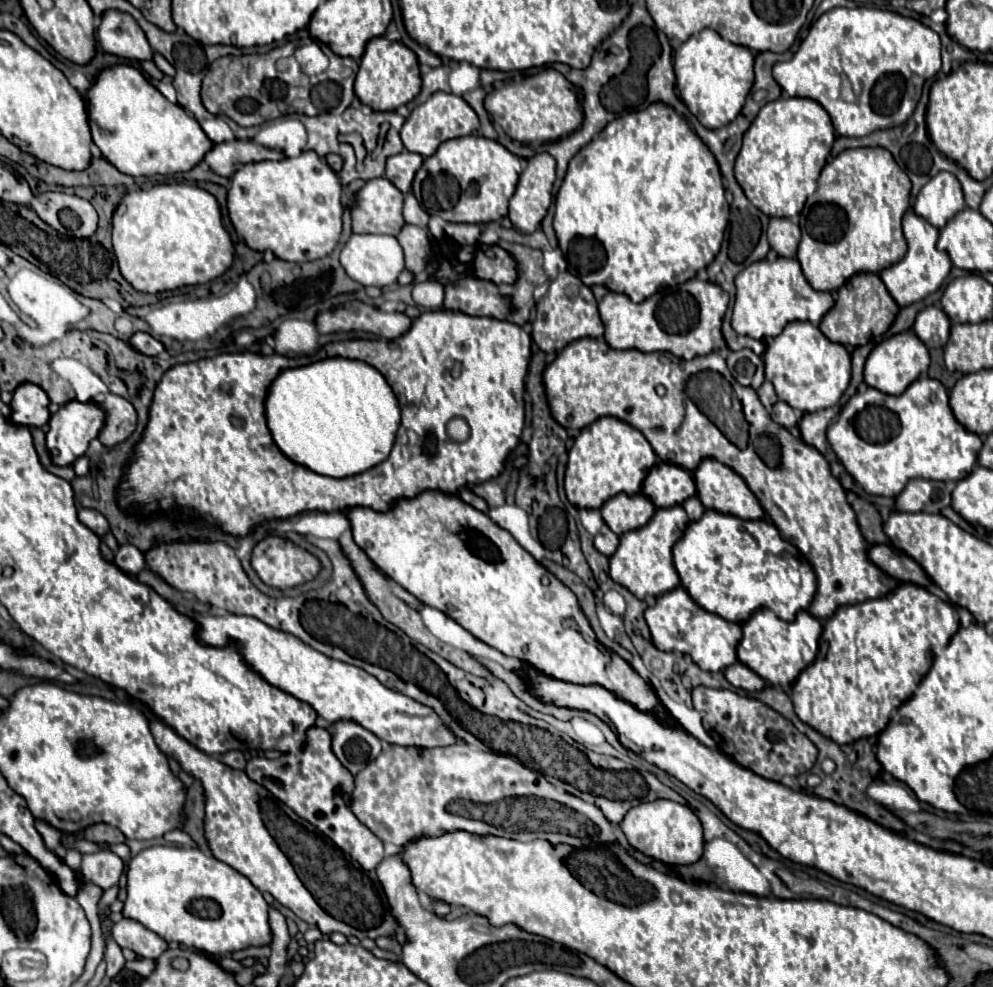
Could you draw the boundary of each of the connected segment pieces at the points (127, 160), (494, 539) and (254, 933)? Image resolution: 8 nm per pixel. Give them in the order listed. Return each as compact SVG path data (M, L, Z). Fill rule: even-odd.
M113 65L113 67L105 67L105 69L97 71L95 83L83 93L83 99L87 103L93 143L101 149L103 157L125 175L149 177L149 175L157 175L157 173L167 175L167 173L189 171L213 147L213 141L203 133L199 123L193 117L187 117L185 109L167 101L135 67Z
M423 491L415 499L397 501L395 507L387 513L355 507L347 509L345 515L351 521L355 543L389 579L413 593L421 603L431 605L455 619L489 647L501 651L507 657L515 657L527 665L533 665L533 669L545 673L547 677L569 681L575 685L601 685L635 709L641 709L643 713L653 713L655 717L661 717L661 721L673 721L665 705L659 701L659 695L653 691L651 683L643 679L625 659L621 659L595 639L595 631L591 629L575 593L551 571L547 571L539 561L535 561L513 539L509 531L501 529L485 513L463 503L457 495ZM469 531L479 531L481 535L485 535L485 539L489 539L499 549L499 561L487 561L479 557L469 545ZM563 619L573 619L577 623L577 629L563 627Z
M149 847L127 867L123 917L139 921L161 939L225 955L247 945L271 943L267 901L253 883L233 867L191 847Z

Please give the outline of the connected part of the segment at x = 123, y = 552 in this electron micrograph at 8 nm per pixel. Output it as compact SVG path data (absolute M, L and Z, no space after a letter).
M121 545L115 553L115 565L123 573L135 577L145 567L145 559L143 559L143 553L135 545Z

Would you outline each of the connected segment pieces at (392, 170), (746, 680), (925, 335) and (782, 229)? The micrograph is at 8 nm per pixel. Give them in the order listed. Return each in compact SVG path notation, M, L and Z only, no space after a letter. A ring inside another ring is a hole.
M403 149L401 153L389 157L387 161L387 169L385 169L385 177L403 193L407 193L411 189L411 181L417 173L417 169L421 167L423 157L419 153L411 153L407 149Z
M739 661L725 669L725 677L731 685L745 689L745 691L761 691L765 687L765 681L757 677L757 673L753 673L749 667L741 665Z
M931 305L917 315L913 331L917 337L921 337L921 341L925 341L927 347L943 347L949 339L949 327L951 321L945 311Z
M771 217L767 227L767 239L771 243L771 249L775 249L781 257L795 257L801 239L801 229L791 219Z

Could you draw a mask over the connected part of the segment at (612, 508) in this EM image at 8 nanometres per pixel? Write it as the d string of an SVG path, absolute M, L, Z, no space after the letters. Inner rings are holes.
M619 493L607 499L601 507L603 521L617 535L643 527L653 517L653 513L655 513L655 505L643 493L637 495Z

